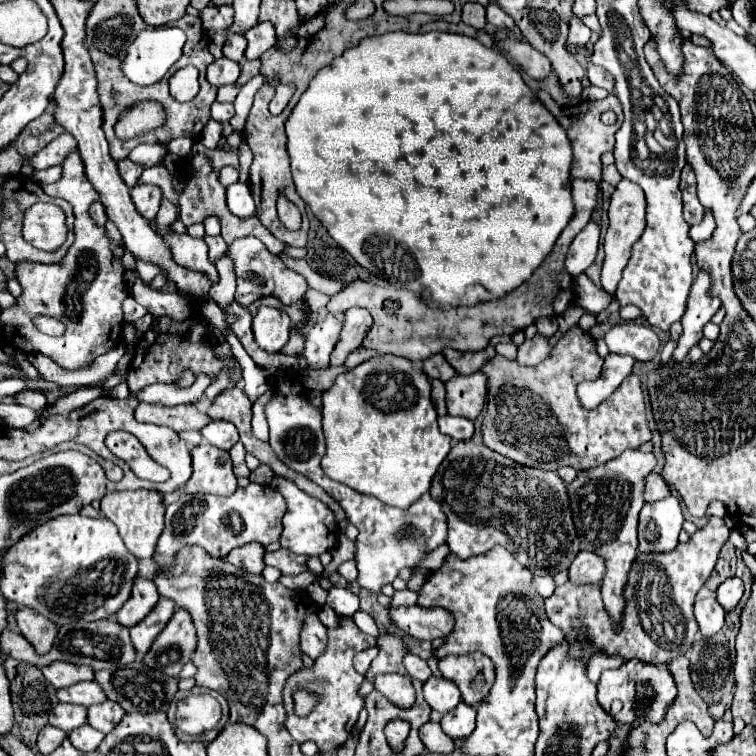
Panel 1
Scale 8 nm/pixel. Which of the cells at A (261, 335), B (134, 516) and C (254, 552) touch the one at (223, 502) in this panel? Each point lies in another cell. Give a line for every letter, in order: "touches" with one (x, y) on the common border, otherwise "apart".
A: apart
B: touches (161, 532)
C: touches (243, 545)

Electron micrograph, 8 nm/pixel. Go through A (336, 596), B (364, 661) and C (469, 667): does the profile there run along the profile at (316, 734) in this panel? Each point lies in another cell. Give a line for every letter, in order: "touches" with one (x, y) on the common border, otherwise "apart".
A: touches (345, 615)
B: touches (353, 658)
C: apart

